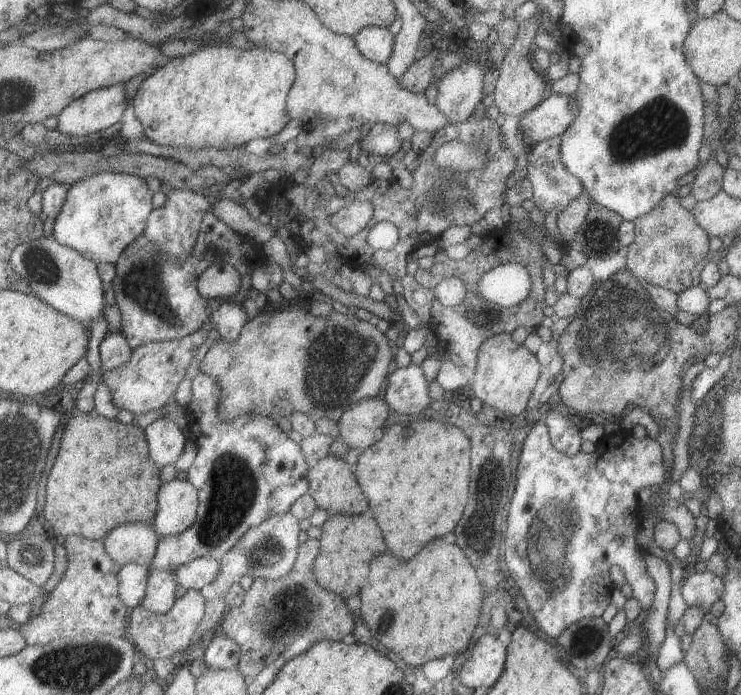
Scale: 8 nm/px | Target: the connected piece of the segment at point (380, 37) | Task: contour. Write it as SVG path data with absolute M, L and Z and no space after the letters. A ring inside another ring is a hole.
M365 27L355 37L360 51L366 57L387 64L393 54L396 37L389 27Z

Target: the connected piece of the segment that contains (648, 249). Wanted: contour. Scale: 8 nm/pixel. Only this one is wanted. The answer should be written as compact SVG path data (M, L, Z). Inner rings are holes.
M676 194L665 195L655 208L632 220L634 237L627 246L625 266L627 268L626 273L632 273L632 276L642 284L657 285L675 294L701 284L699 272L704 266L703 258L707 256L707 250L709 250L707 247L708 234L695 222L692 213L681 207L679 199Z

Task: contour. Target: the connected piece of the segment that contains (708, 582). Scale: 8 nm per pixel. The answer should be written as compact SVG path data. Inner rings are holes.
M691 569L680 586L680 594L687 606L701 605L701 610L707 610L711 603L720 598L724 584L722 578L705 570L695 573Z

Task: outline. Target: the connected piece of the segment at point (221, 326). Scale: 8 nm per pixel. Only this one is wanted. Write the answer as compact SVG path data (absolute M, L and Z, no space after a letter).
M226 300L221 304L217 312L211 315L216 322L216 328L221 334L221 338L230 343L237 342L242 335L246 320L246 309L240 302Z

